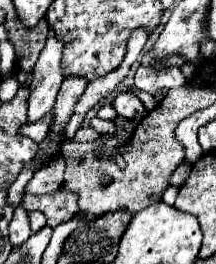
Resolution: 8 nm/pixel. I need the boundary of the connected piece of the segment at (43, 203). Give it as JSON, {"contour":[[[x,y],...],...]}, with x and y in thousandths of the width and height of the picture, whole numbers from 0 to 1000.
{"contour":[[[259,716],[222,739],[120,739],[102,761],[120,799],[194,799],[222,822],[231,860],[269,860],[361,814],[361,739],[315,716]]]}

